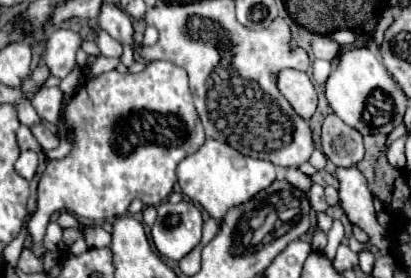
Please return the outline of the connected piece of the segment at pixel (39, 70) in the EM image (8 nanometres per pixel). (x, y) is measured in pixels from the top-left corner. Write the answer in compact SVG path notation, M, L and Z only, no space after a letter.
M39 64L33 72L31 72L31 76L21 84L21 90L23 90L23 94L31 100L31 96L35 96L35 92L39 92L39 88L43 88L43 84L45 84L45 80L51 76L51 72L47 72L47 68L43 68L43 64Z

